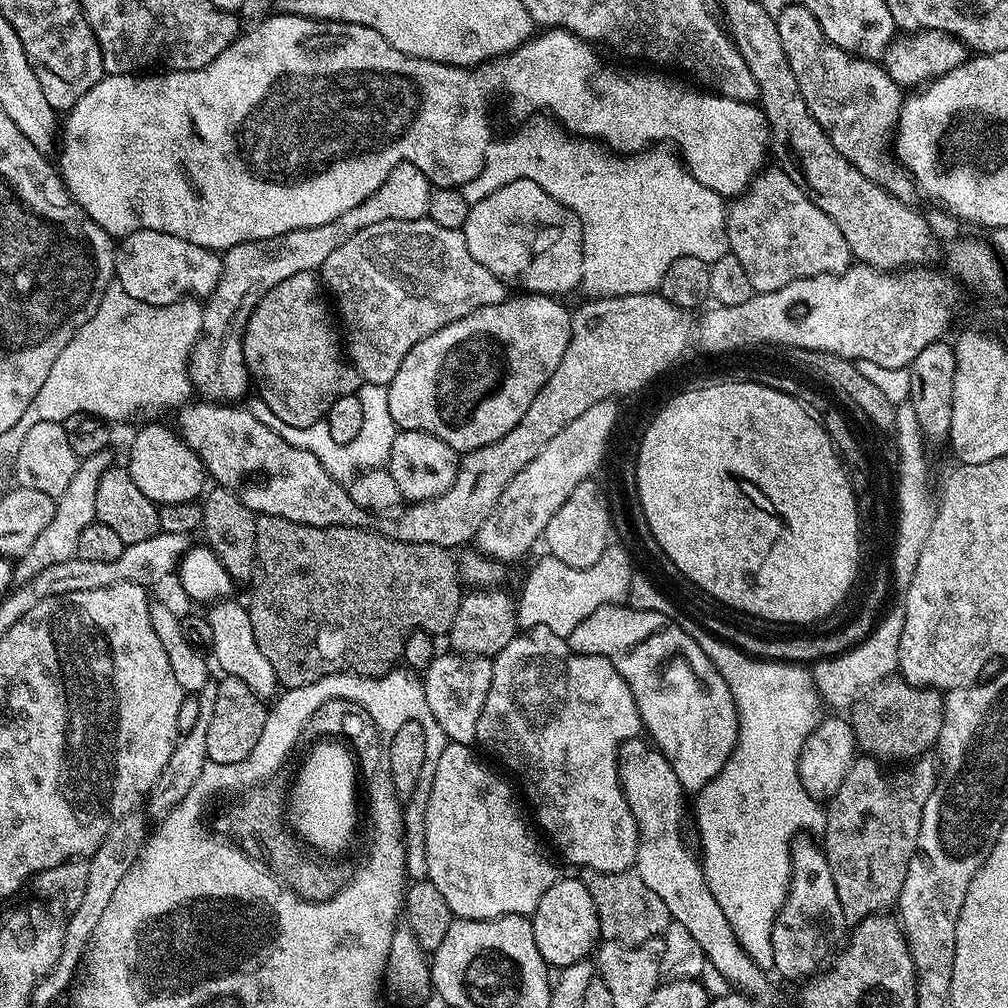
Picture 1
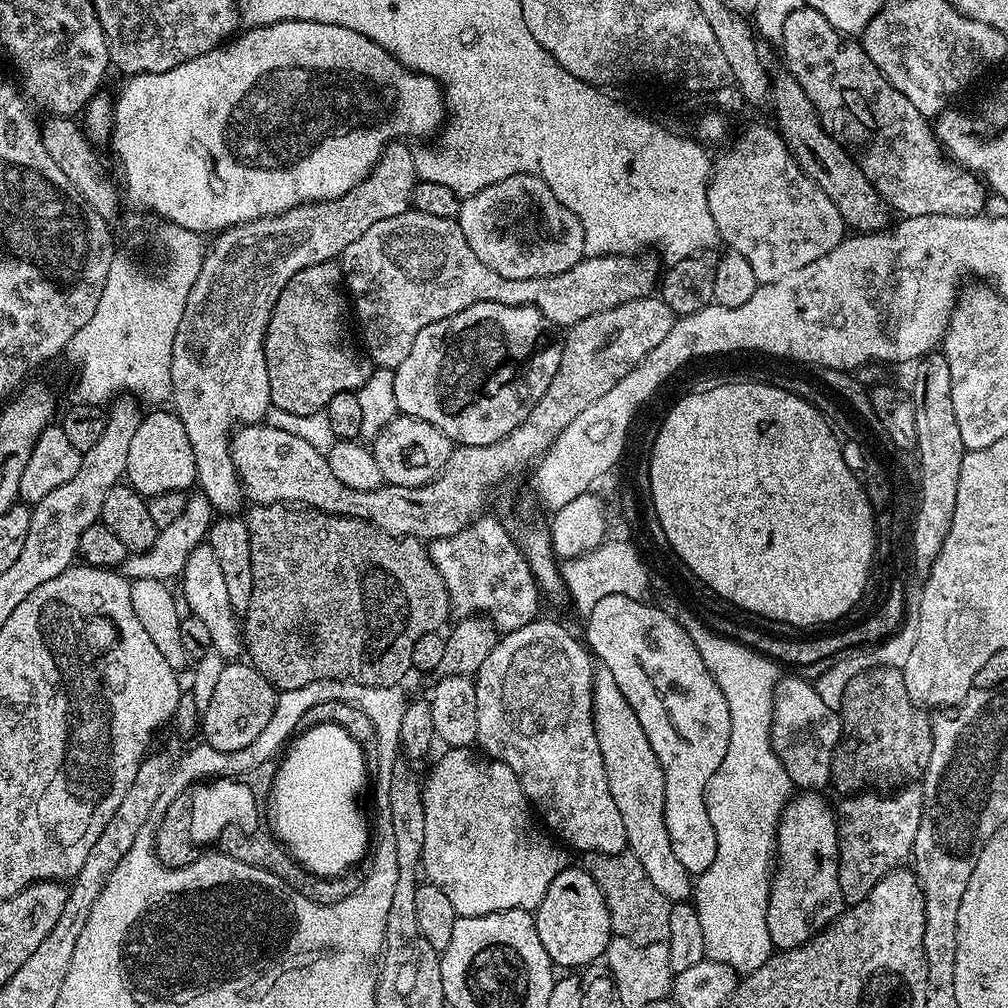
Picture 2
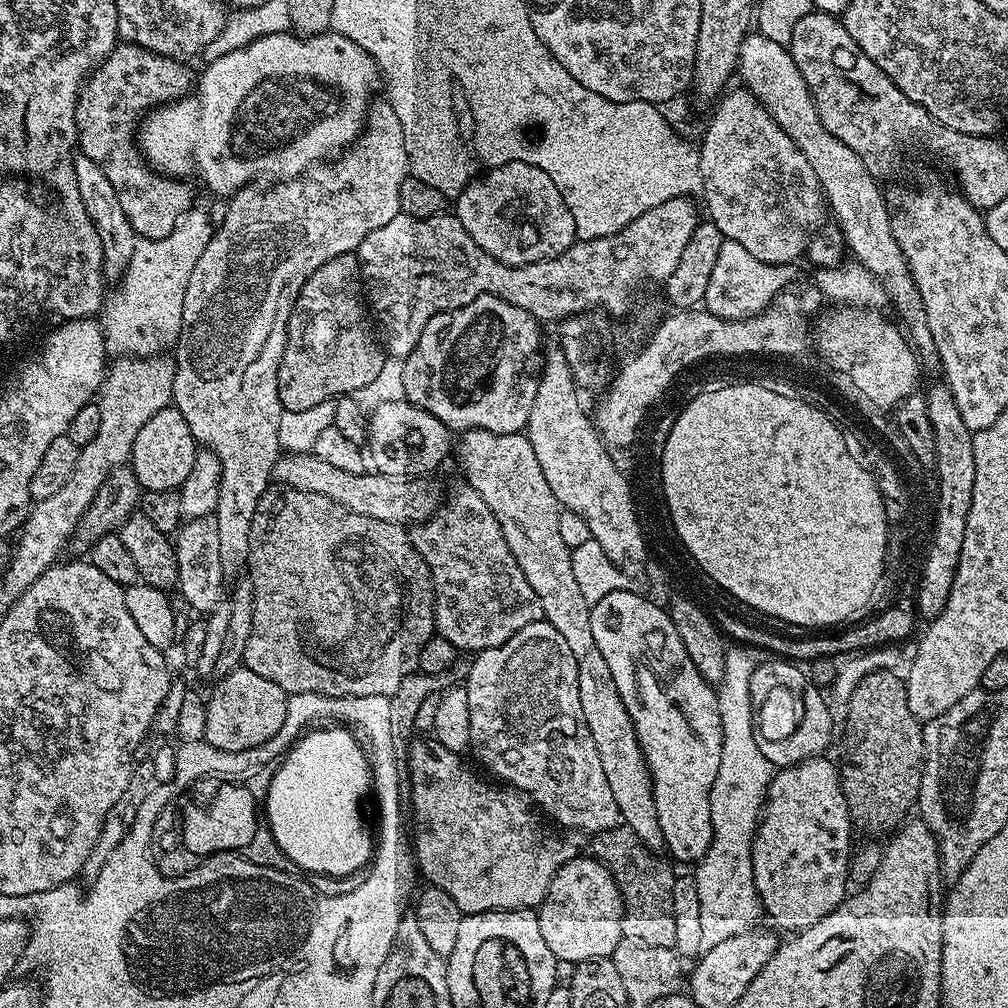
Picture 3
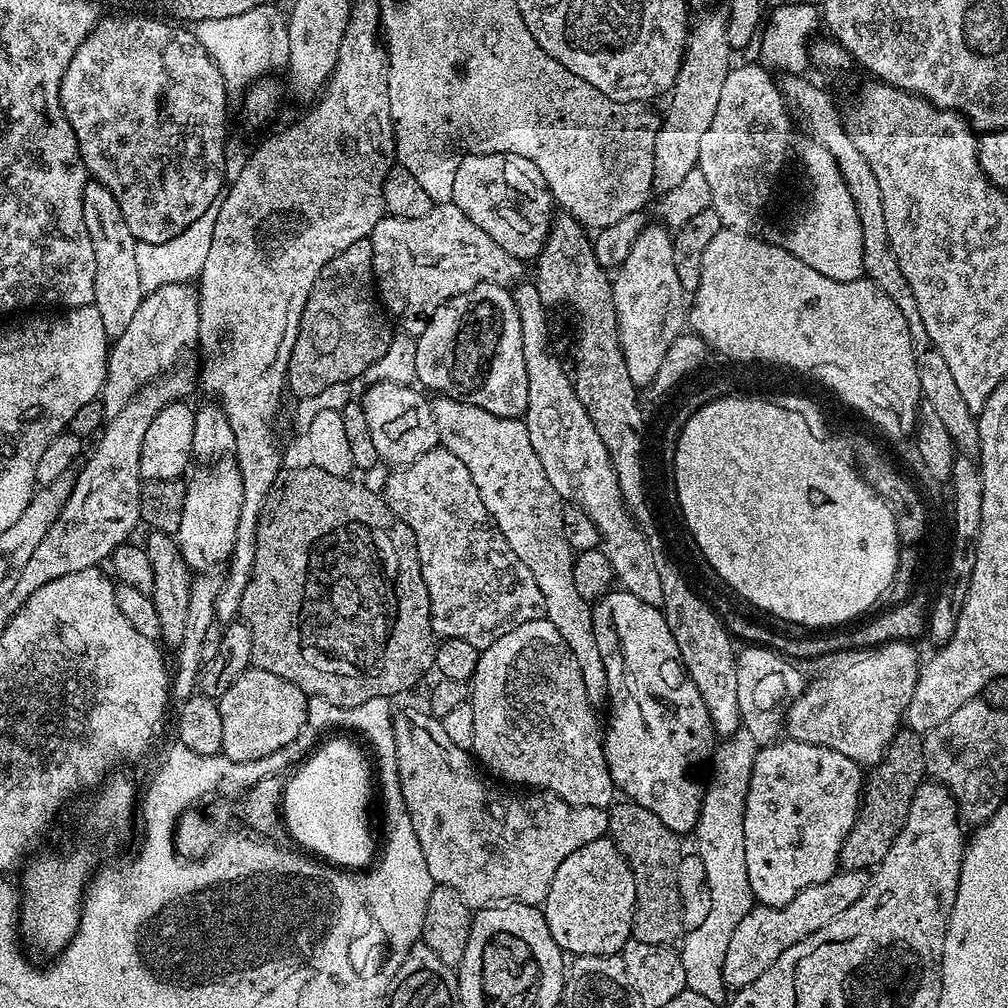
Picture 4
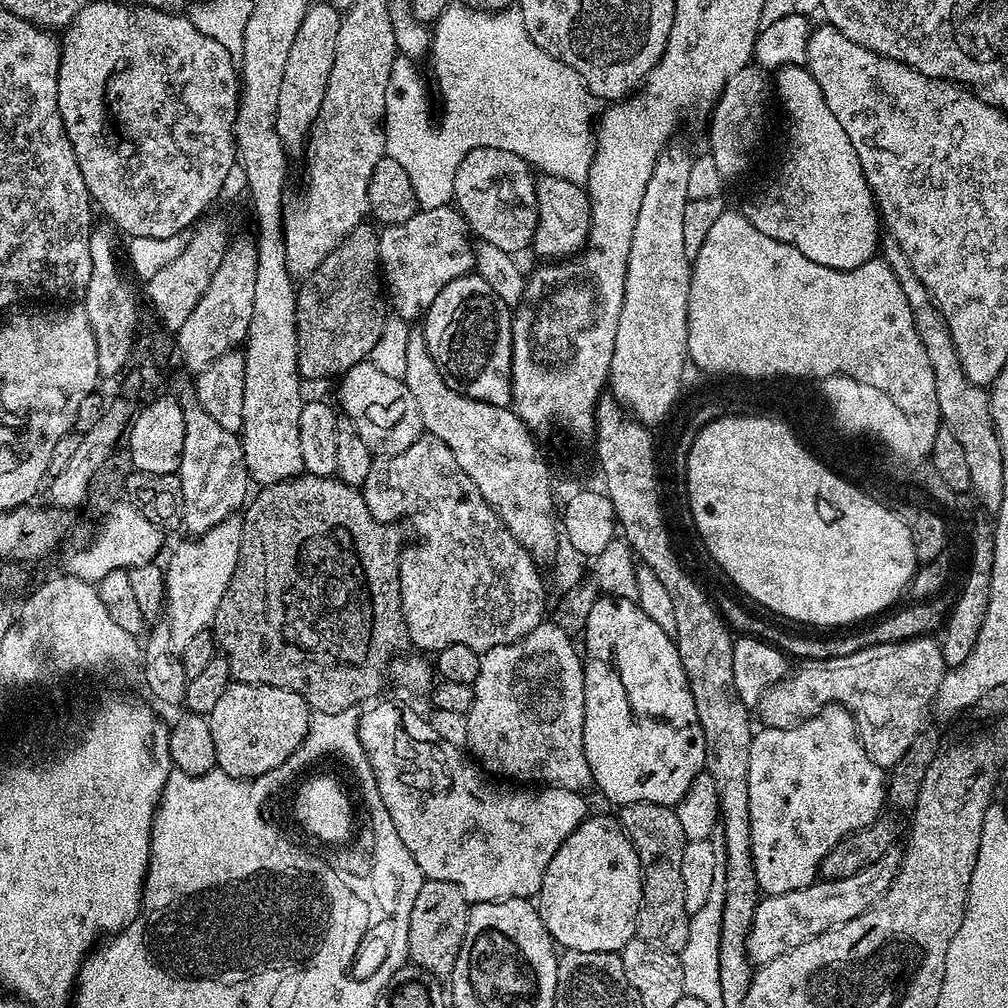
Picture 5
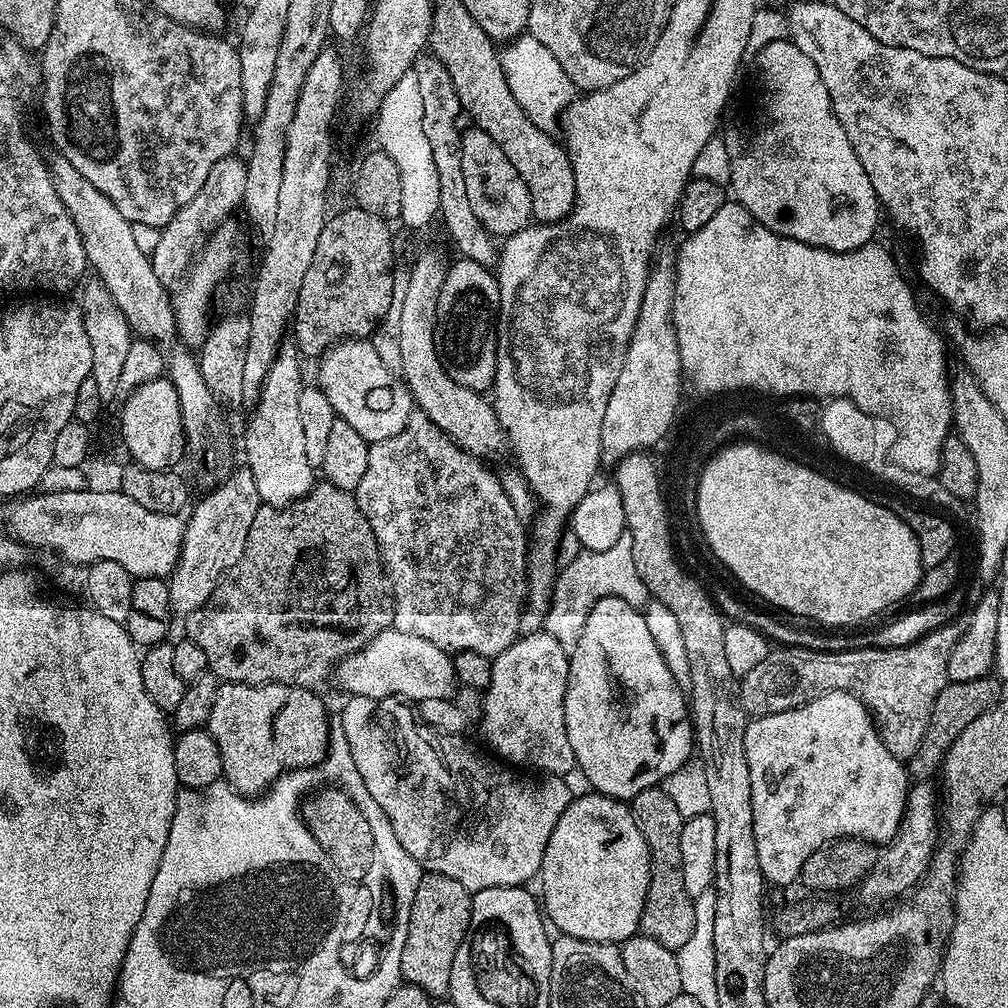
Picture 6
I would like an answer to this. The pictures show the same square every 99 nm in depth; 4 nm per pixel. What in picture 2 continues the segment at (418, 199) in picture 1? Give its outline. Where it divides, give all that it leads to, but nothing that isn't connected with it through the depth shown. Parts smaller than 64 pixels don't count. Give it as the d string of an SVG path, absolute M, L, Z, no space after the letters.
M404 144L387 145L371 174L342 198L301 204L277 216L227 228L205 251L178 334L174 334L170 404L186 426L186 438L190 438L194 450L199 491L217 513L239 513L240 503L246 500L232 461L230 441L237 428L261 423L272 408L264 338L280 296L294 274L306 270L306 266L336 260L374 222L412 208L412 191L418 183L416 158L413 149Z

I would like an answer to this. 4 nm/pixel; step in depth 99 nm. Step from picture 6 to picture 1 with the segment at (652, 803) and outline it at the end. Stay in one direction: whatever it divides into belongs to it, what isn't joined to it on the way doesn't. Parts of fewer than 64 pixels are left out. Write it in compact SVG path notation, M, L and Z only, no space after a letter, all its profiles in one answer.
M581 868L578 878L590 890L590 898L594 898L594 910L598 914L600 940L612 940L616 944L646 944L655 941L670 923L670 917L662 898L642 882L642 878L634 870L626 872L599 872L589 868Z

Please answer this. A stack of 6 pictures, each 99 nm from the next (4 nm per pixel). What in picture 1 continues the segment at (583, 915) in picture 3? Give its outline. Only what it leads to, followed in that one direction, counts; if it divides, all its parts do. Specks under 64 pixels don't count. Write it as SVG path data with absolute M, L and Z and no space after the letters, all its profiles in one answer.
M579 878L556 879L554 886L550 886L546 894L542 894L542 902L538 902L530 919L534 930L534 942L538 942L538 950L544 963L556 970L585 959L597 947L600 940L594 898L590 898L590 890L586 890L586 886Z

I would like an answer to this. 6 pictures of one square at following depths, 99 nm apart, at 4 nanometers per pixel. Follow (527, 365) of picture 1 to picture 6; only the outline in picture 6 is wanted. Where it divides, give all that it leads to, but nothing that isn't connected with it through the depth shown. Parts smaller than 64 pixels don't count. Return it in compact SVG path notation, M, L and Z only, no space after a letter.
M456 258L453 264L447 265L448 273L442 282L442 290L438 298L438 318L436 319L436 353L440 356L440 361L444 363L446 374L450 374L450 378L454 378L454 382L458 382L462 386L466 386L470 390L481 394L487 393L491 389L494 382L494 374L496 373L496 317L500 311L500 287L496 281L495 275L489 269L483 268L478 262Z

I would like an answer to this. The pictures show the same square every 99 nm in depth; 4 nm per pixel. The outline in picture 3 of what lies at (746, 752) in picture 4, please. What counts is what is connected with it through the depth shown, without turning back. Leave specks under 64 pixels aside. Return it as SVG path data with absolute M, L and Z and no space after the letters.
M732 646L724 654L724 677L721 678L716 697L718 698L718 714L722 718L722 763L718 765L718 778L714 778L714 786L710 790L710 822L712 823L712 841L706 850L706 854L694 868L694 879L698 886L698 902L702 902L702 949L707 950L718 942L726 942L726 938L734 938L736 934L742 934L753 927L756 919L761 919L762 909L760 907L760 895L754 886L754 866L752 865L752 839L756 836L756 826L760 823L760 813L768 799L768 787L774 775L774 765L758 750L758 742L754 742L754 726L752 725L752 706L750 704L750 678L754 667L753 653L740 646Z

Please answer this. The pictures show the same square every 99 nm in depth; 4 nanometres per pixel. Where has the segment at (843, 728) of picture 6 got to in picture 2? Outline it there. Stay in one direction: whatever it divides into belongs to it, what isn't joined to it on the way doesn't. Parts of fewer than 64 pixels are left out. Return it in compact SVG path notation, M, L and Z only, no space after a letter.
M804 790L799 794L793 795L788 805L784 807L784 812L780 816L780 825L776 828L776 851L774 853L774 871L772 874L772 883L768 890L768 909L766 910L766 930L770 930L772 947L776 950L787 950L797 948L806 943L807 940L823 932L841 912L846 905L842 898L842 890L838 886L838 838L836 837L836 814L833 805L827 804L820 797L821 793L816 790Z

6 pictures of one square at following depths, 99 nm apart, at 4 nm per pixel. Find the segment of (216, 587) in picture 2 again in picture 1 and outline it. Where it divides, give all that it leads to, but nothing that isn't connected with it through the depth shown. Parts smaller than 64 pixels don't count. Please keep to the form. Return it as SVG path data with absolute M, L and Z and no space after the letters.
M225 598L215 601L207 609L206 615L214 634L211 655L214 657L215 667L217 664L224 676L233 676L246 682L246 686L250 686L250 690L254 690L254 694L261 700L271 701L277 695L278 681L274 674L274 666L270 666L270 662L266 662L266 654L258 650L258 642L254 639L254 626L250 626L247 607L241 601L239 604L236 598Z

